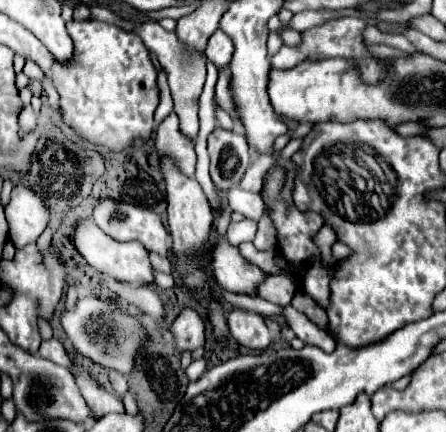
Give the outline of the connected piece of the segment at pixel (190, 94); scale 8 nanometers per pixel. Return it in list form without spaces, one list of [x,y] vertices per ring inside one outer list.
[[[142,22],[134,28],[134,32],[142,38],[144,46],[156,54],[158,62],[162,64],[162,68],[168,74],[168,84],[170,84],[172,98],[174,98],[174,112],[180,118],[180,130],[186,136],[196,138],[196,134],[198,134],[198,96],[200,96],[204,80],[206,80],[206,58],[184,50],[184,46],[176,40],[176,34],[166,32],[158,22]]]

